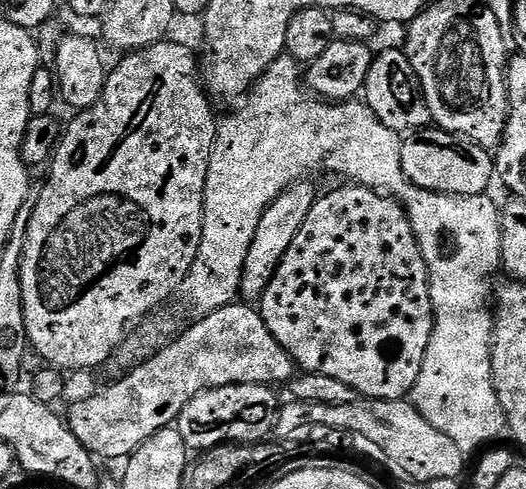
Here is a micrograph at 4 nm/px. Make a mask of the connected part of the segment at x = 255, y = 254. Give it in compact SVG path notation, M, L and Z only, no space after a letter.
M304 180L285 188L285 192L281 192L281 196L277 196L277 200L273 200L273 204L265 208L261 224L257 224L257 232L253 232L253 244L249 244L249 252L243 265L239 293L244 303L255 304L262 299L265 288L269 288L285 252L289 252L289 244L293 244L293 236L301 232L301 224L305 224L305 216L309 216L316 197L314 184L311 180Z

